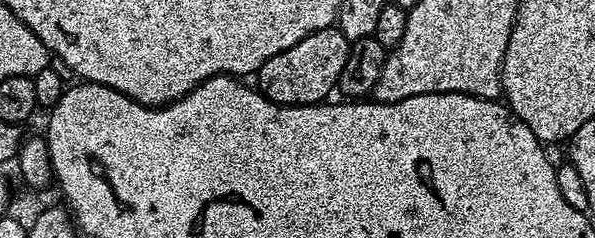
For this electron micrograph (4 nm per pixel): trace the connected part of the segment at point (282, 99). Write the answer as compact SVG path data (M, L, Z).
M336 25L311 32L311 36L303 36L299 44L287 48L287 52L271 56L271 60L257 69L256 89L280 106L316 106L324 103L332 95L329 93L337 90L337 81L347 64L350 45Z

